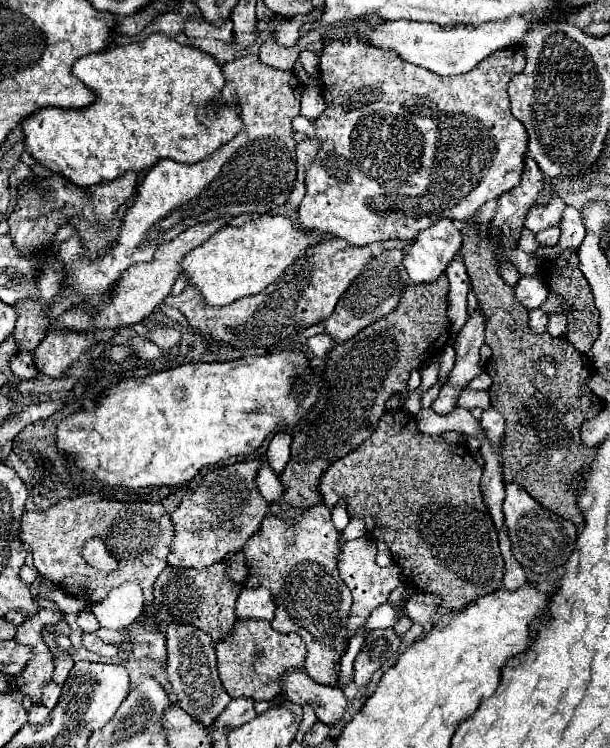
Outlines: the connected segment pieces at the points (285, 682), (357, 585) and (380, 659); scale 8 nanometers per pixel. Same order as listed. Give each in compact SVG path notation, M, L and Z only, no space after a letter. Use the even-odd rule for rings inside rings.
M290 668L282 674L282 694L296 704L312 704L324 724L338 722L348 706L342 690L314 682L302 668Z
M362 536L362 538L356 538L352 542L346 542L344 548L342 548L342 554L340 554L340 562L338 562L338 570L340 570L340 578L346 582L348 590L352 592L352 608L350 608L350 616L348 616L348 624L346 624L346 630L348 630L348 640L358 634L358 630L364 628L368 616L372 614L374 608L382 606L390 592L400 586L404 582L402 578L402 572L396 564L390 564L386 568L380 568L376 564L376 542L368 536Z
M370 630L364 638L362 650L354 660L354 682L358 688L364 688L372 674L390 660L400 646L400 638L388 630Z

